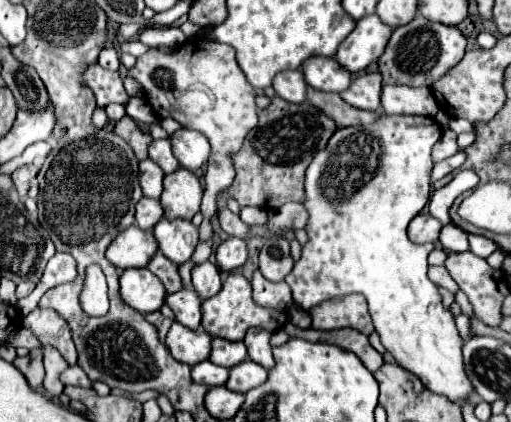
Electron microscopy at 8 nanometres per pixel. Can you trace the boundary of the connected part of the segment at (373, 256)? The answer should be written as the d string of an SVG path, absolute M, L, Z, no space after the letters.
M383 116L377 124L339 128L327 148L317 152L317 158L307 168L307 198L303 206L309 214L305 226L309 240L301 246L301 258L285 282L293 290L293 302L305 312L331 298L363 294L381 344L397 364L415 374L425 388L457 402L473 394L463 370L463 340L455 328L455 316L441 306L437 284L427 278L427 254L433 250L433 244L415 244L407 236L409 222L425 208L431 196L431 148L439 138L441 126L435 118L425 116Z

